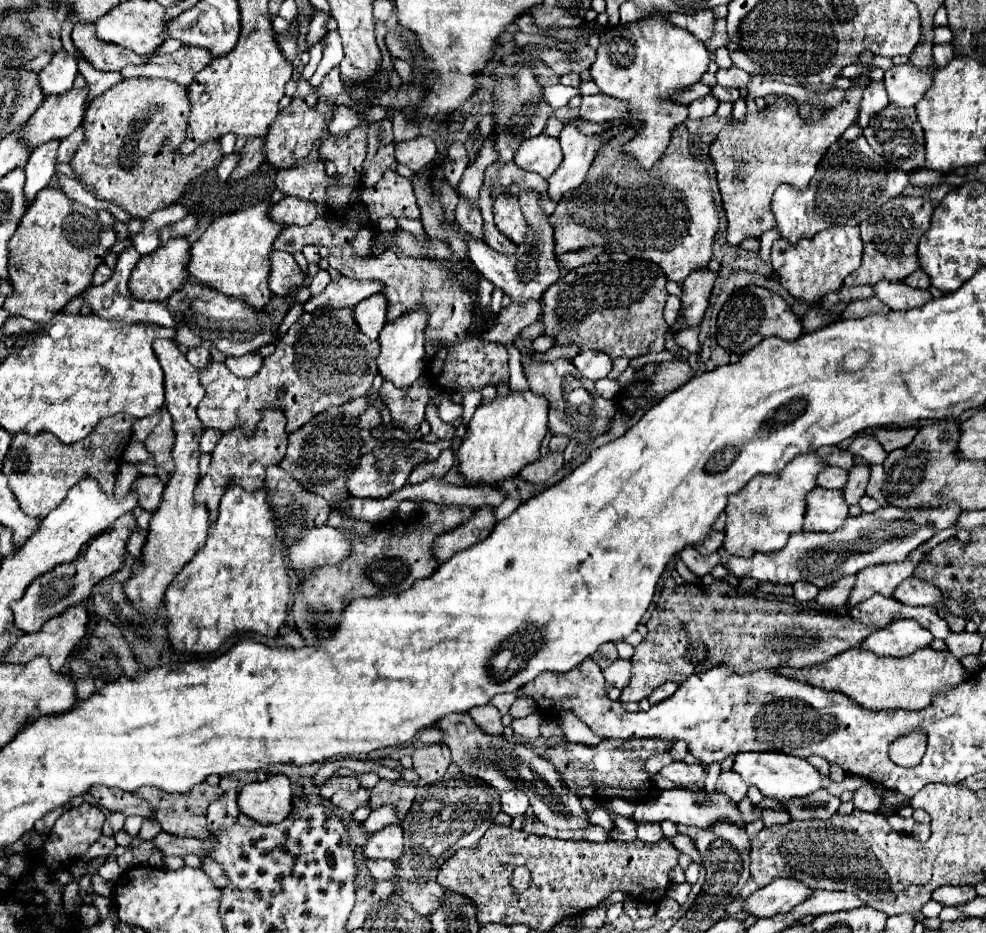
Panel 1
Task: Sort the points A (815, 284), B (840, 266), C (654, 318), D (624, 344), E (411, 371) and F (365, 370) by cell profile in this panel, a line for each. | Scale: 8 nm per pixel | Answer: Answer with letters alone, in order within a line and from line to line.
A B
C D
E
F

